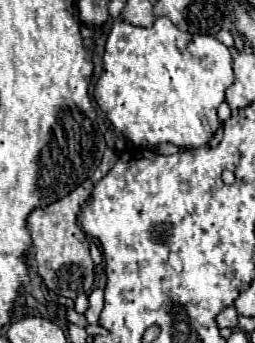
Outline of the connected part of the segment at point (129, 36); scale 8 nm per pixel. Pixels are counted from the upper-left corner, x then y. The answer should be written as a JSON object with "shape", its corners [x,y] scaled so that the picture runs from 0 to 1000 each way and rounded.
{"shape":[[[620,50],[588,85],[455,61],[416,120],[408,207],[376,242],[369,289],[447,376],[533,423],[612,429],[627,417],[675,417],[706,434],[776,434],[808,429],[839,399],[863,364],[855,312],[910,242],[910,160],[847,108],[722,96],[659,50]]]}

